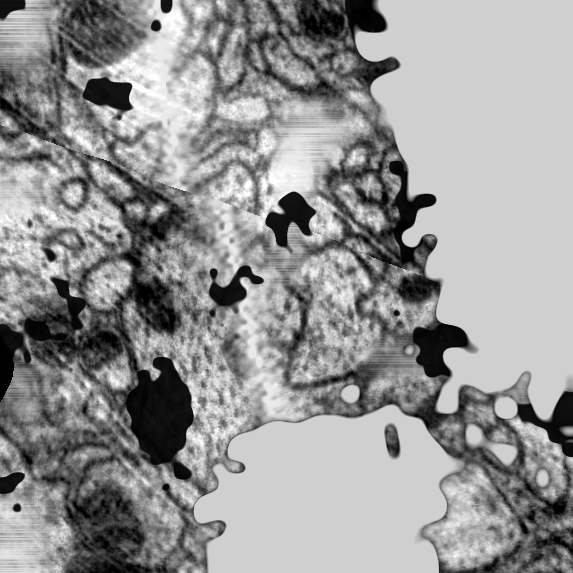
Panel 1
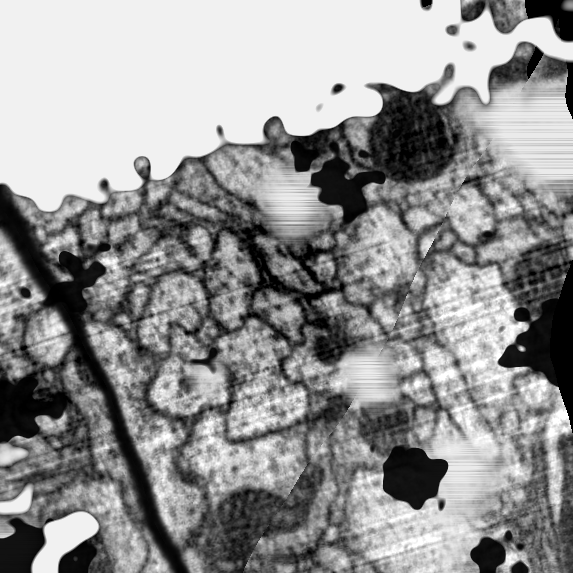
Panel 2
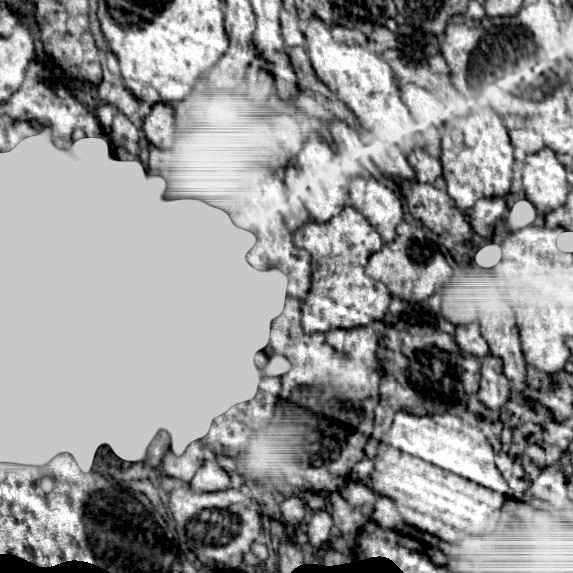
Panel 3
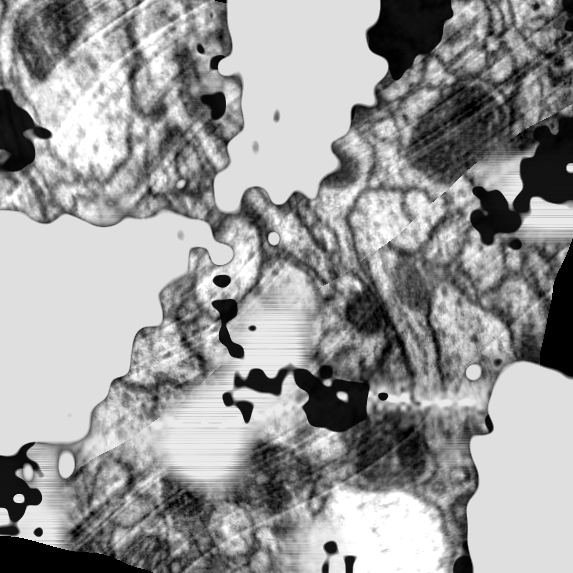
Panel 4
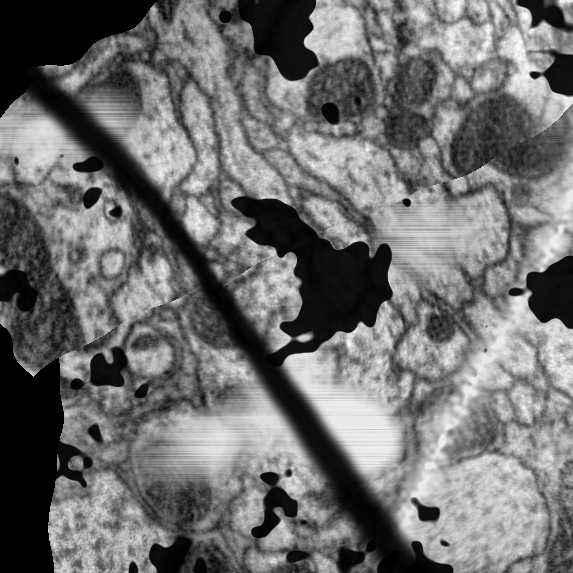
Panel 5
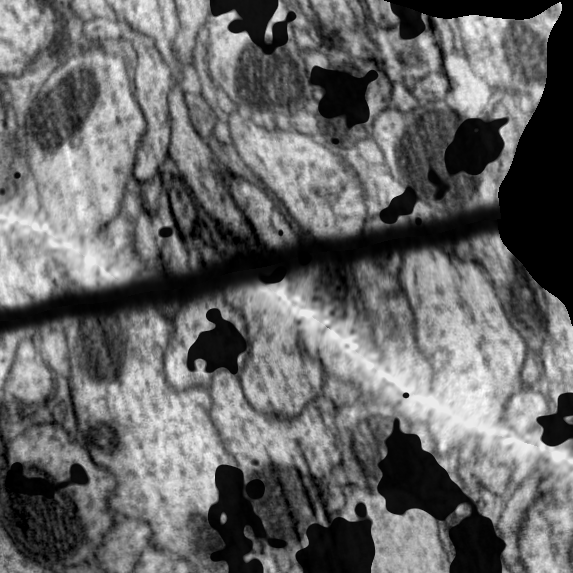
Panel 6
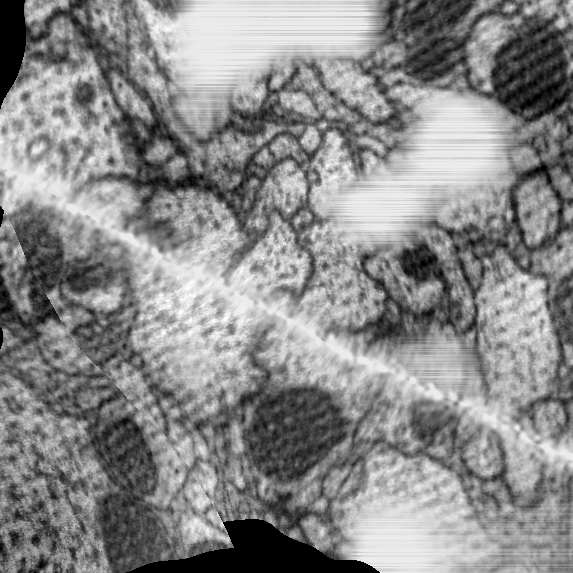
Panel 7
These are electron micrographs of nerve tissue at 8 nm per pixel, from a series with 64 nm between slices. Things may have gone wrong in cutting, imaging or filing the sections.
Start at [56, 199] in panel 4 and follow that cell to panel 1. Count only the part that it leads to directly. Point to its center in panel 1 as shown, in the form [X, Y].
[117, 184]

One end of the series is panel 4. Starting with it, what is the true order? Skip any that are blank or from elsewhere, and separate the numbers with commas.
4, 6, 5, 3, 2, 7, 1

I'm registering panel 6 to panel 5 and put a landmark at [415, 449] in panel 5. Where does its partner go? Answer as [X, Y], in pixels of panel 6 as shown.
[337, 441]

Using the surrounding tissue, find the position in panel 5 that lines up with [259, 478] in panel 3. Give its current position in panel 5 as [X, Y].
[343, 535]

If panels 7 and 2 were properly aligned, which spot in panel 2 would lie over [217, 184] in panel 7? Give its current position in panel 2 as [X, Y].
[98, 303]

